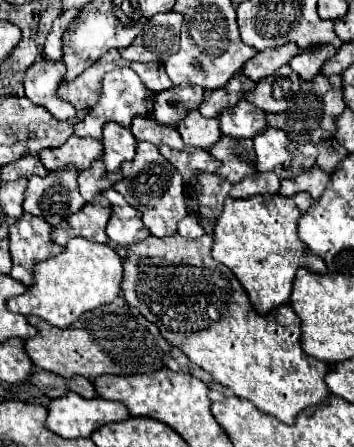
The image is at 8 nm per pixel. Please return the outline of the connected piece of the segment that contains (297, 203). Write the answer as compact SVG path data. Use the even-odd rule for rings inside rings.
M306 192L294 194L290 198L276 194L276 196L254 196L254 198L248 198L248 200L228 200L220 218L216 220L212 256L218 262L226 264L234 272L234 276L246 288L248 298L250 298L250 302L254 304L254 308L260 316L268 316L280 304L286 304L290 300L292 280L294 280L294 274L300 268L306 268L314 274L326 274L328 272L324 260L320 260L320 256L308 252L308 248L304 248L302 240L298 238L298 220L312 202L314 202L314 198L308 196Z

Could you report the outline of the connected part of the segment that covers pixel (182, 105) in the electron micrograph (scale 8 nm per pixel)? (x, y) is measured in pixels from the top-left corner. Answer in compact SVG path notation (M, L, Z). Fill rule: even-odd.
M188 84L174 86L170 90L156 94L152 118L160 124L176 126L180 120L188 116L188 112L196 110L202 104L202 100L204 100L202 88L192 88Z

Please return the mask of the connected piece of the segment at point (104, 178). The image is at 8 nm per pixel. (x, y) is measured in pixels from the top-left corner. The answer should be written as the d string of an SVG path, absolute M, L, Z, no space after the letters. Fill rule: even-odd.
M96 160L96 164L92 164L92 168L84 170L78 174L78 186L80 186L80 194L86 202L92 202L98 194L102 194L104 190L112 188L118 180L122 178L120 172L110 174L104 168L102 160Z

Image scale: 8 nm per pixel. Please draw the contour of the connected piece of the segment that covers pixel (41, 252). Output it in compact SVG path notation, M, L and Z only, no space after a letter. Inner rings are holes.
M22 214L16 224L10 228L10 254L12 254L12 272L14 280L24 282L26 286L34 284L34 266L42 260L62 254L62 246L52 242L52 226L46 220Z

